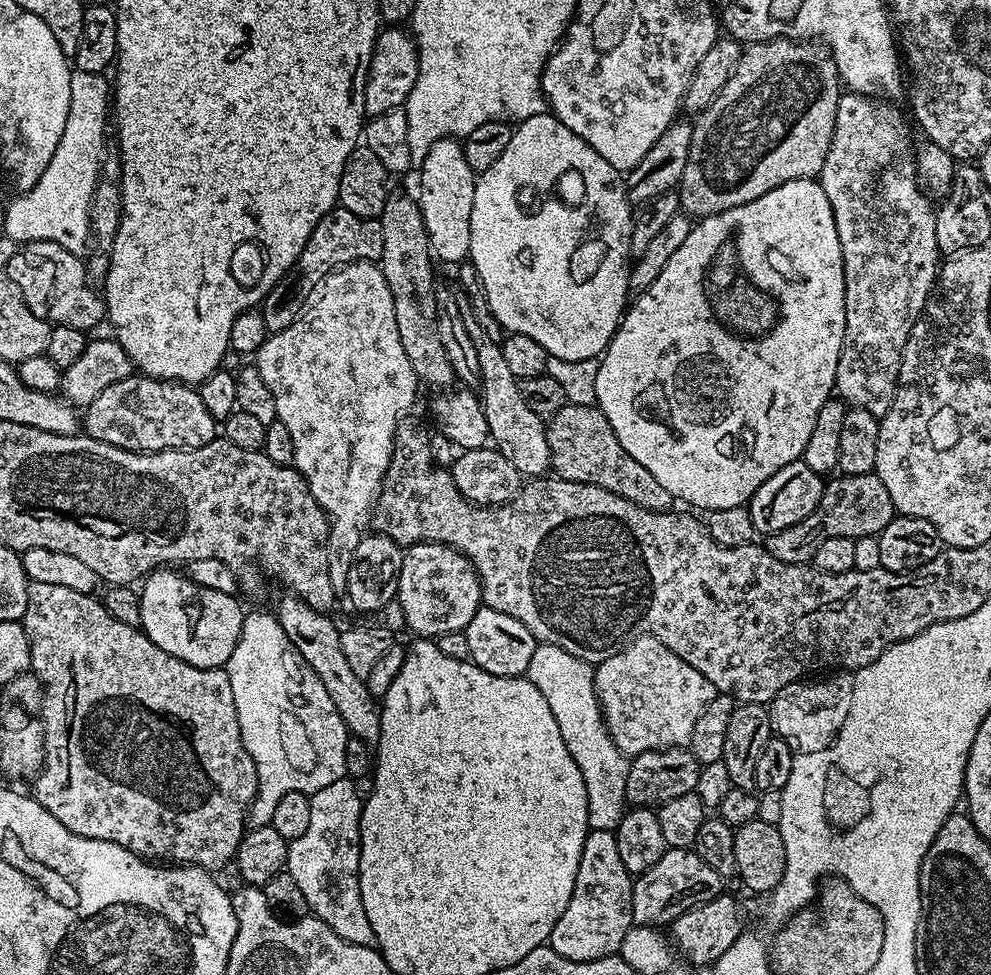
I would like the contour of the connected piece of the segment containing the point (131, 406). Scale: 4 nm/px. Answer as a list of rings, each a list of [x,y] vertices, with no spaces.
[[[133,374],[114,386],[106,386],[94,402],[82,412],[82,432],[92,440],[100,440],[127,452],[165,452],[175,448],[201,448],[218,436],[218,421],[206,410],[199,391],[179,380],[159,380],[153,376]]]

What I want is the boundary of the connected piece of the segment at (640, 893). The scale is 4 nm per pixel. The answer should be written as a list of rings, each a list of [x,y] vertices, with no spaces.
[[[668,848],[650,870],[632,881],[632,923],[636,926],[668,926],[686,910],[702,906],[725,891],[725,881],[706,866],[692,848]]]

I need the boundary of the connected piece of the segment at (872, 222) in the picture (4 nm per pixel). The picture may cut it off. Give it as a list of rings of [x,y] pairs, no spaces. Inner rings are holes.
[[[851,90],[845,91],[841,95],[840,101],[838,102],[838,110],[836,111],[836,125],[834,126],[834,134],[832,135],[832,141],[830,142],[830,150],[826,154],[826,162],[822,166],[820,175],[818,177],[822,190],[826,190],[826,198],[830,198],[830,210],[834,210],[834,226],[838,230],[838,242],[842,246],[842,262],[844,263],[844,289],[846,290],[846,334],[844,335],[844,341],[842,342],[842,354],[838,358],[838,370],[836,371],[836,386],[835,391],[838,393],[839,399],[843,400],[845,405],[851,406],[853,408],[861,408],[862,410],[870,410],[870,414],[874,414],[877,418],[885,416],[890,410],[890,406],[894,402],[896,397],[896,390],[900,386],[900,363],[902,362],[902,354],[904,353],[904,347],[906,342],[910,338],[910,330],[915,326],[916,319],[921,316],[924,312],[924,305],[928,303],[936,282],[936,277],[938,275],[938,265],[942,260],[942,253],[938,242],[936,241],[936,214],[937,209],[932,208],[933,201],[929,199],[926,195],[925,189],[922,187],[919,180],[916,179],[916,157],[914,155],[914,143],[908,137],[908,128],[904,125],[904,120],[900,117],[900,112],[896,108],[891,108],[888,104],[879,104],[879,99],[873,98],[868,94],[861,94],[859,92],[854,92]]]

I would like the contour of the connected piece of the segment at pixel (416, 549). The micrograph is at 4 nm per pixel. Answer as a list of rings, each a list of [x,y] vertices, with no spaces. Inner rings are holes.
[[[409,544],[403,553],[394,599],[402,606],[407,631],[416,638],[463,632],[482,606],[480,579],[470,558],[445,544]]]

